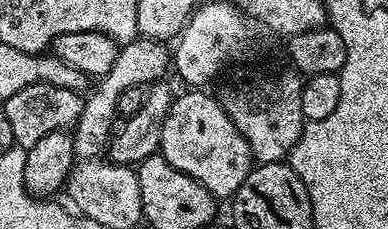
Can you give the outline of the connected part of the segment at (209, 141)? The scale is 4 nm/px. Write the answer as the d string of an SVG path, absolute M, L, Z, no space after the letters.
M186 90L186 93L175 95L172 106L168 110L168 118L164 118L164 134L162 135L162 147L160 155L167 160L176 170L188 174L188 178L196 178L204 190L208 190L216 198L232 198L236 190L248 178L252 167L252 157L248 142L244 142L244 134L236 130L232 118L222 108L221 99L212 97L206 90Z

